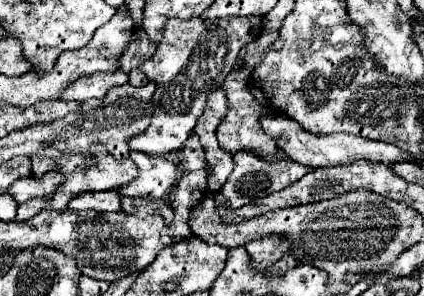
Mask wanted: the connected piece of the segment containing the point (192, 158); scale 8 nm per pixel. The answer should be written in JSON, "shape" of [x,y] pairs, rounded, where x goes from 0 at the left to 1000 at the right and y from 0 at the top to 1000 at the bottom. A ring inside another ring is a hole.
{"shape":[[[448,453],[434,500],[425,507],[425,554],[434,574],[472,574],[472,568],[491,574],[495,568],[481,534],[481,507],[472,500],[472,473],[462,466],[462,453]]]}

